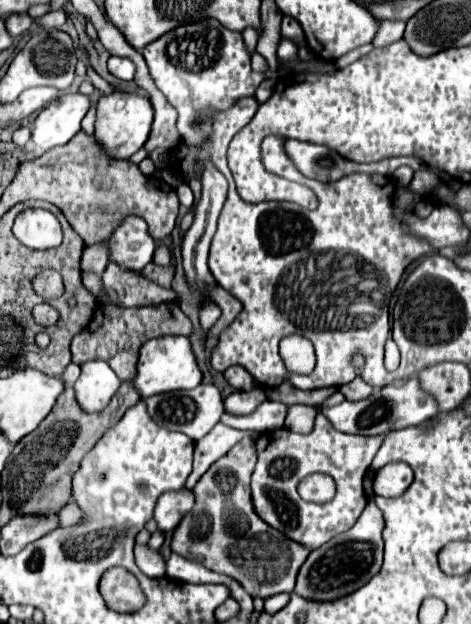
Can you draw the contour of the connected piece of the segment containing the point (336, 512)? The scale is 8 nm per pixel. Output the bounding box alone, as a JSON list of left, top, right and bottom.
[252,414,386,550]

